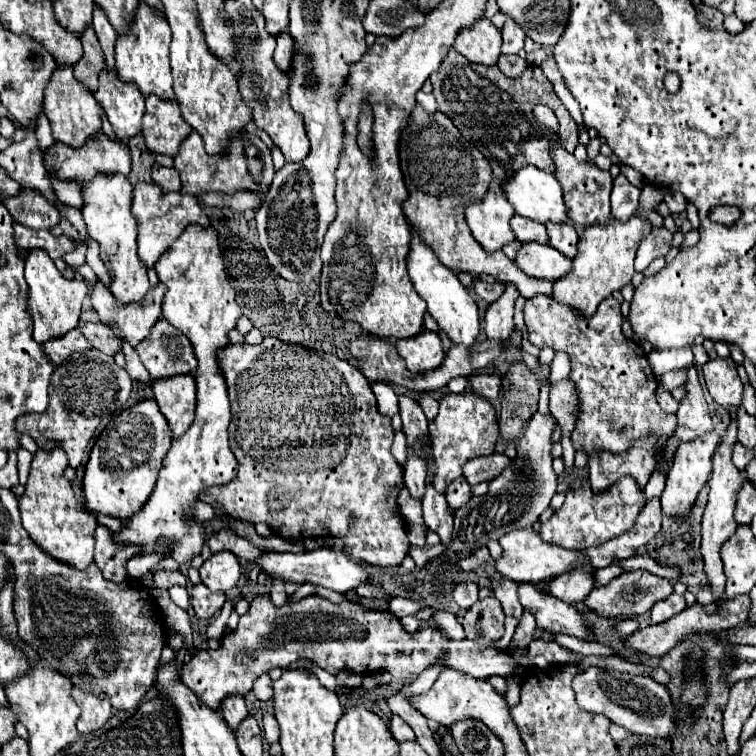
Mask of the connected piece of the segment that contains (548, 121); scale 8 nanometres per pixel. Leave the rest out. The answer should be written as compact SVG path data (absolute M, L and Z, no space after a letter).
M537 104L533 114L535 114L535 120L541 122L541 124L545 124L549 130L557 130L557 118L555 118L555 114L553 114L551 108L547 108L543 104Z

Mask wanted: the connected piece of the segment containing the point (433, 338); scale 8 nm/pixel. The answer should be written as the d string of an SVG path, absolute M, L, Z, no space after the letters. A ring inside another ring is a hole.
M423 330L415 338L397 340L397 352L405 360L405 366L413 374L423 374L443 364L445 352L441 346L441 338L435 332Z

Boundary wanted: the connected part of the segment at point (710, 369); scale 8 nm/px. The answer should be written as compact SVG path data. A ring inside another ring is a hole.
M715 358L703 366L707 390L721 406L739 406L743 384L737 376L735 362L731 358Z

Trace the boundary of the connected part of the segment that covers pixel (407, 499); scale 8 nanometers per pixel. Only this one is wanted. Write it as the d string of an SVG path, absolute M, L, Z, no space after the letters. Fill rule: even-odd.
M407 488L401 490L397 502L399 502L401 514L403 514L411 524L423 524L423 518L421 518L421 502L415 502L415 498L411 498L411 494L407 492Z

